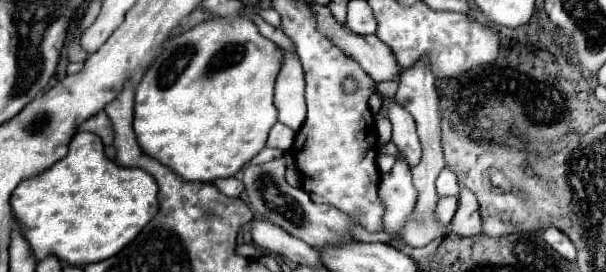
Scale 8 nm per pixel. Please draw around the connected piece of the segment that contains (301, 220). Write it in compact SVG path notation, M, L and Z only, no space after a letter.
M284 158L258 164L258 166L246 166L242 170L242 182L244 192L250 200L250 206L264 218L272 220L280 228L284 228L288 234L304 240L308 246L324 248L326 244L338 244L342 240L352 240L348 234L348 226L354 224L350 216L346 216L340 210L334 210L334 206L328 204L314 204L310 196L302 188L292 188L284 178L286 166Z

